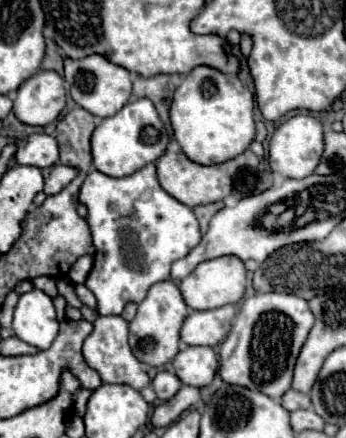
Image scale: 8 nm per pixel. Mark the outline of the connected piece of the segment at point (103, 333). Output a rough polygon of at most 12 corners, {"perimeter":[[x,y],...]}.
{"perimeter":[[82,305],[94,331],[82,345],[102,383],[150,385],[128,345],[128,323]]}

